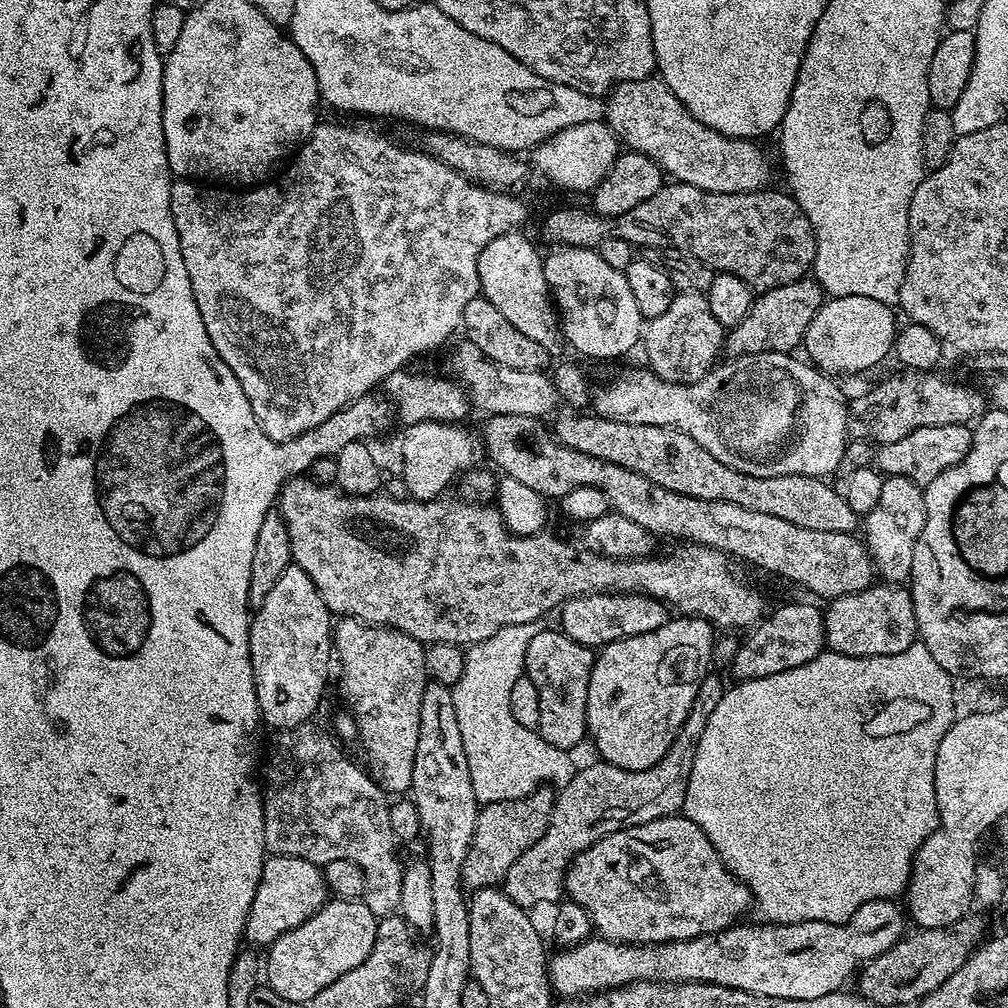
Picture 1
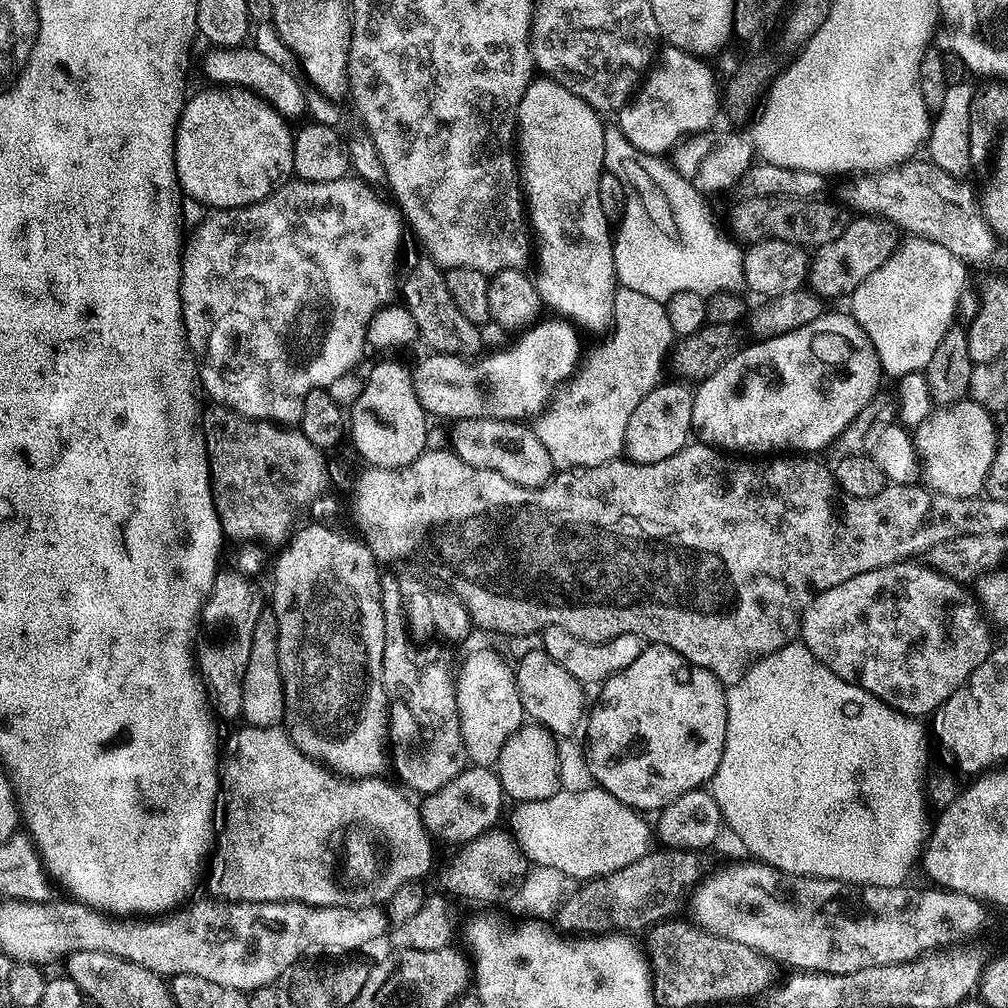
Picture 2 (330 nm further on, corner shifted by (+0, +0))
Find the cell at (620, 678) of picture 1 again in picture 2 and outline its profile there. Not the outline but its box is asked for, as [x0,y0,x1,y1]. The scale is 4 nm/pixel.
[586,644,728,810]

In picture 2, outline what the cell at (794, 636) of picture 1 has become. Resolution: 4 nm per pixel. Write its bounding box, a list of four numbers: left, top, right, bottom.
[798,562,990,718]

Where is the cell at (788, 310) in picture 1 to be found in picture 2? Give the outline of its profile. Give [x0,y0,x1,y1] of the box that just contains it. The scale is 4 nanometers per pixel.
[807,215,897,298]

